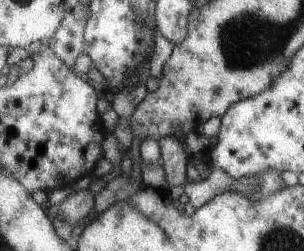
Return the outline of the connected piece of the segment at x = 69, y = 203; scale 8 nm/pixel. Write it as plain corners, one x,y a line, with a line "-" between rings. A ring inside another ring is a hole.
89,187
86,190
74,192
60,205
47,205
48,214
52,220
59,217
74,226
94,209
94,199
96,199
94,195

